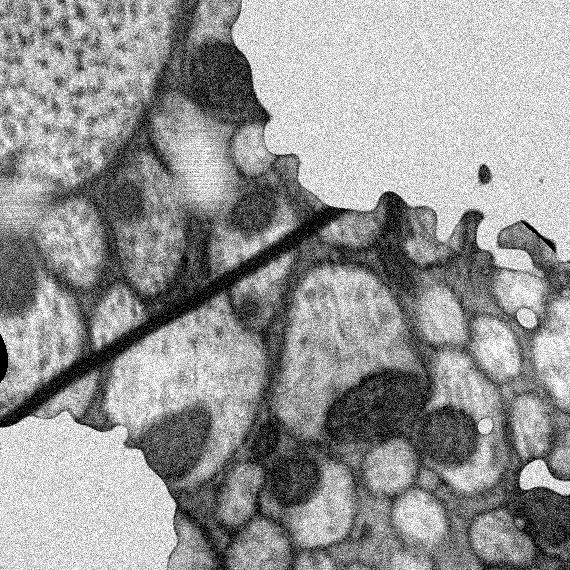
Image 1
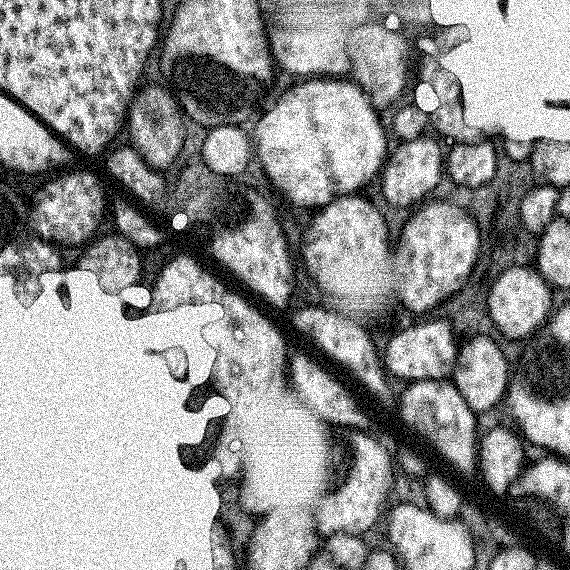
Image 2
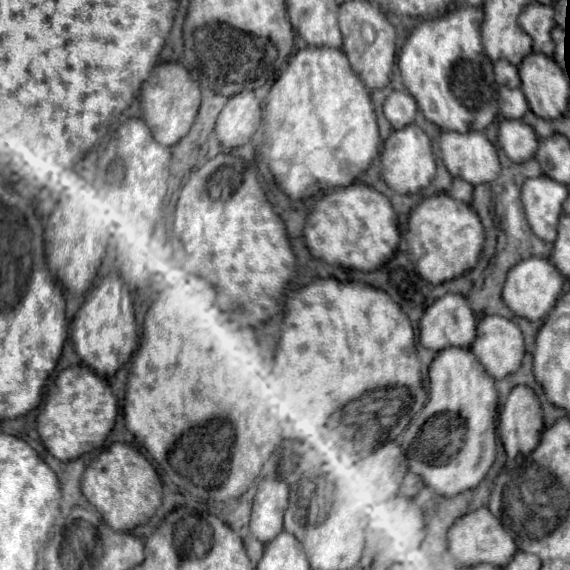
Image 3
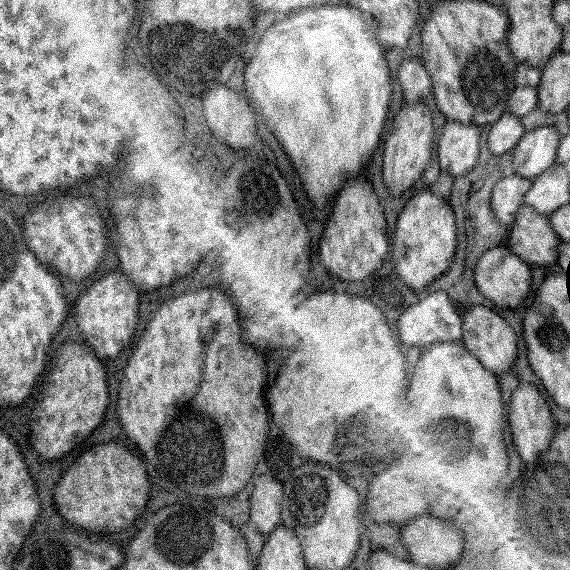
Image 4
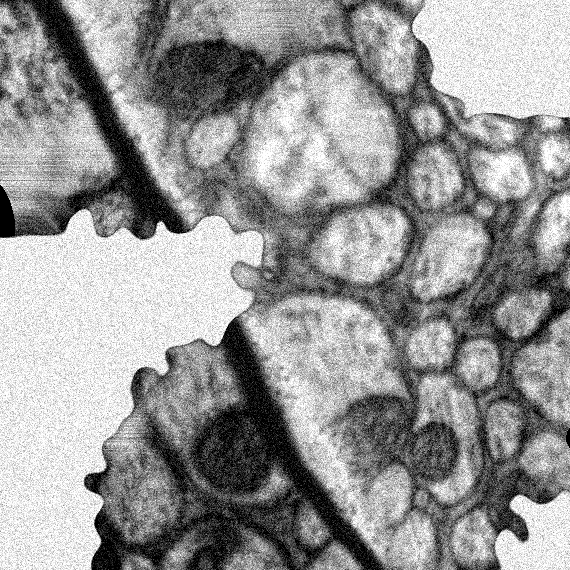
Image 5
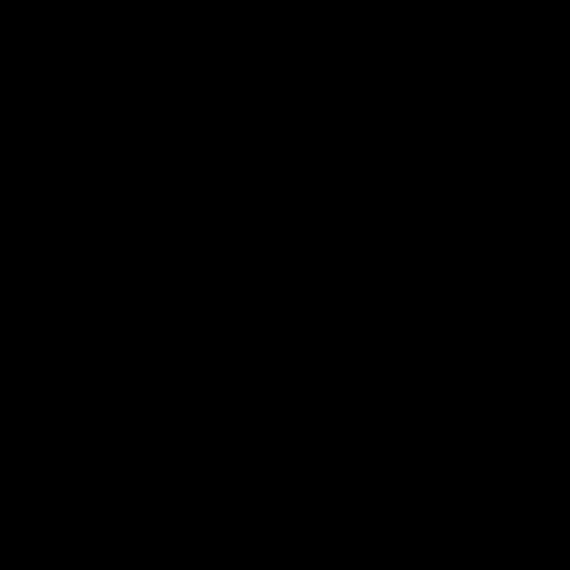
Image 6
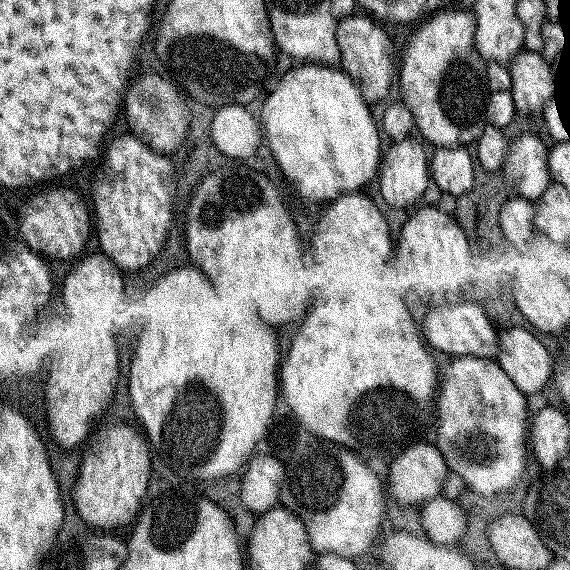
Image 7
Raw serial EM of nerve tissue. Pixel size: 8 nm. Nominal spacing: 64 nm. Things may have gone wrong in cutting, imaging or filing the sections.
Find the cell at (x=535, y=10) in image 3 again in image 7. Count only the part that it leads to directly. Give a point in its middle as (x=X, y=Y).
(x=531, y=9)

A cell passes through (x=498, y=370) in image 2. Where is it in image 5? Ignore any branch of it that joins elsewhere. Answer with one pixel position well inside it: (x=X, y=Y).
(x=479, y=362)

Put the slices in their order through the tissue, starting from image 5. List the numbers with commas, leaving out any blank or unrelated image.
5, 1, 3, 4, 7, 2

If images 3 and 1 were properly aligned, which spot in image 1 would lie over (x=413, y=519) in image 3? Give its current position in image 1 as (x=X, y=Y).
(x=436, y=509)

